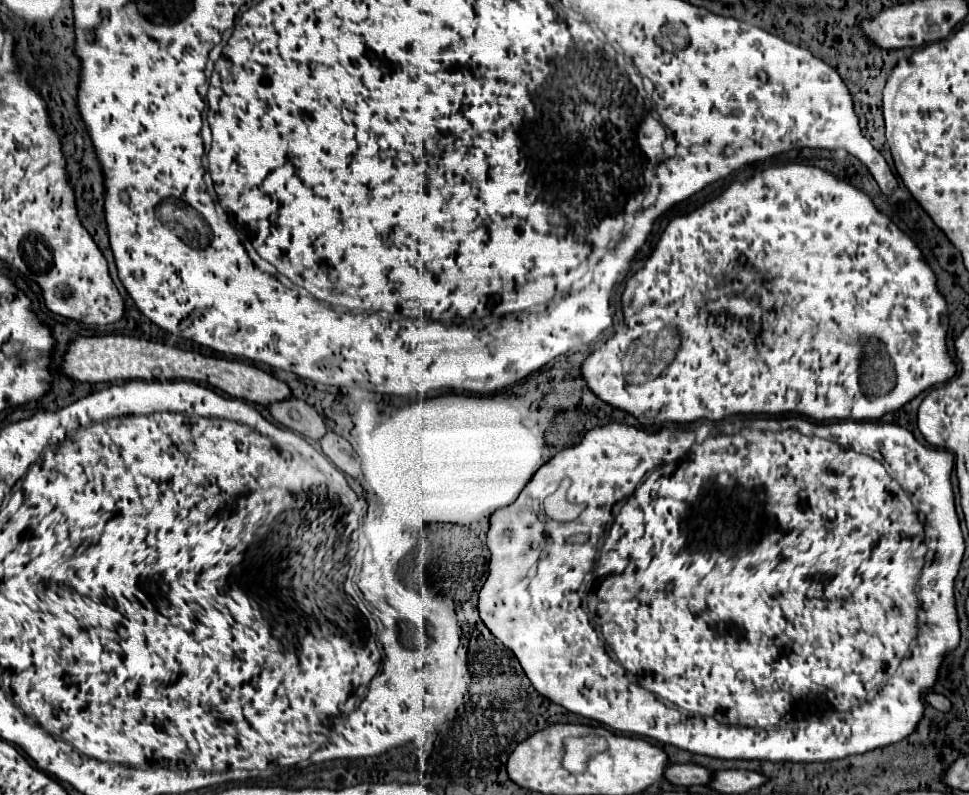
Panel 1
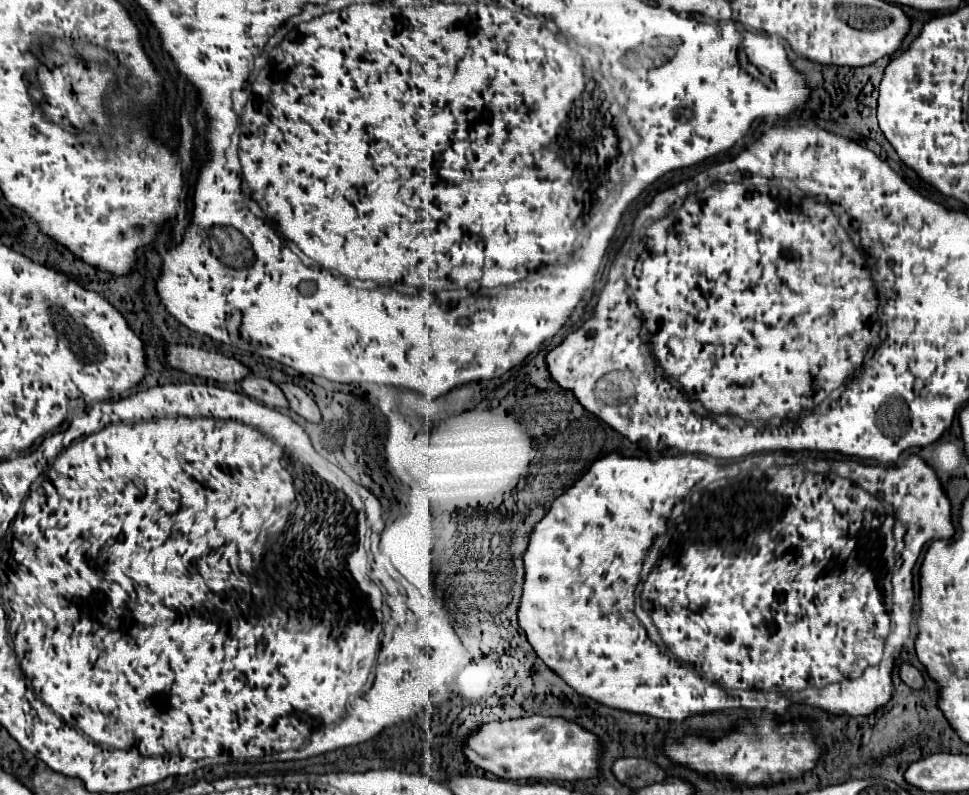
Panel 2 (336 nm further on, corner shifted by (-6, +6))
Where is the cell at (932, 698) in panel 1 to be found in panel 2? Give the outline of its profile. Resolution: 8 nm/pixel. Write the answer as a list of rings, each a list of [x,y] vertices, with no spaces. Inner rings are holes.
[[[902,663],[902,665],[900,665],[900,679],[902,679],[908,687],[912,687],[912,689],[922,689],[922,687],[924,687],[922,673],[920,673],[916,667],[908,665],[908,663]]]

